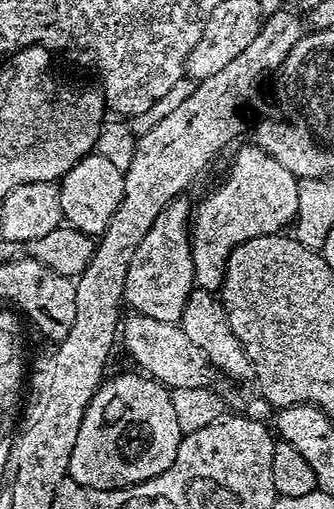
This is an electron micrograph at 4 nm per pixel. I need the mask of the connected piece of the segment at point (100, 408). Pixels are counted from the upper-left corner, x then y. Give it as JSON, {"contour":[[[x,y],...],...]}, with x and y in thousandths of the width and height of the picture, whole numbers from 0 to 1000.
{"contour":[[[380,735],[374,739],[350,739],[338,747],[332,743],[311,745],[296,764],[284,770],[284,780],[266,790],[266,798],[243,821],[243,845],[231,845],[231,868],[219,876],[219,892],[207,900],[207,916],[201,917],[204,937],[228,943],[243,955],[257,959],[389,959],[395,951],[419,951],[437,943],[470,939],[485,927],[506,923],[518,916],[518,908],[530,900],[536,870],[542,870],[554,853],[530,829],[530,806],[518,806],[512,770],[491,762],[476,749],[452,745],[449,739],[437,735],[413,737]]]}

